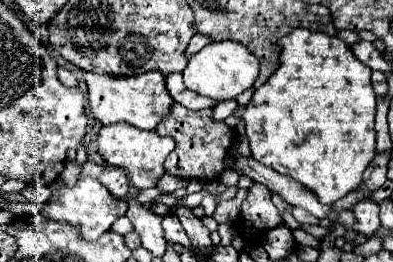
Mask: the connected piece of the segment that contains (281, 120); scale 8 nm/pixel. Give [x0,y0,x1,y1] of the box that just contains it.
[244,27,376,203]

